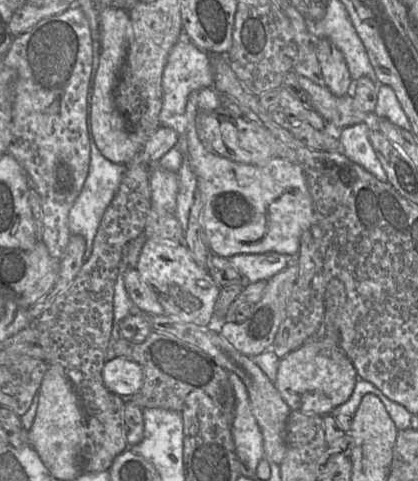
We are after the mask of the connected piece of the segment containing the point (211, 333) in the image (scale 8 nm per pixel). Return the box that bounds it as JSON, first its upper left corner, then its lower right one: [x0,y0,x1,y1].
[131,306,290,465]

